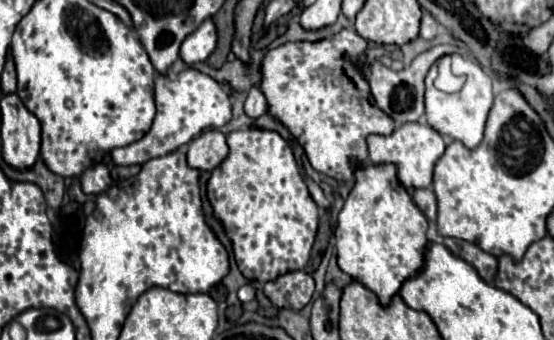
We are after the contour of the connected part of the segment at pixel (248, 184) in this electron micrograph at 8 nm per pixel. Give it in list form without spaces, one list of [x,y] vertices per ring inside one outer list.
[[[266,129],[232,131],[226,143],[230,153],[210,173],[206,197],[214,217],[232,241],[240,273],[248,281],[266,283],[304,269],[310,259],[320,211],[298,171],[290,145],[276,131]]]

